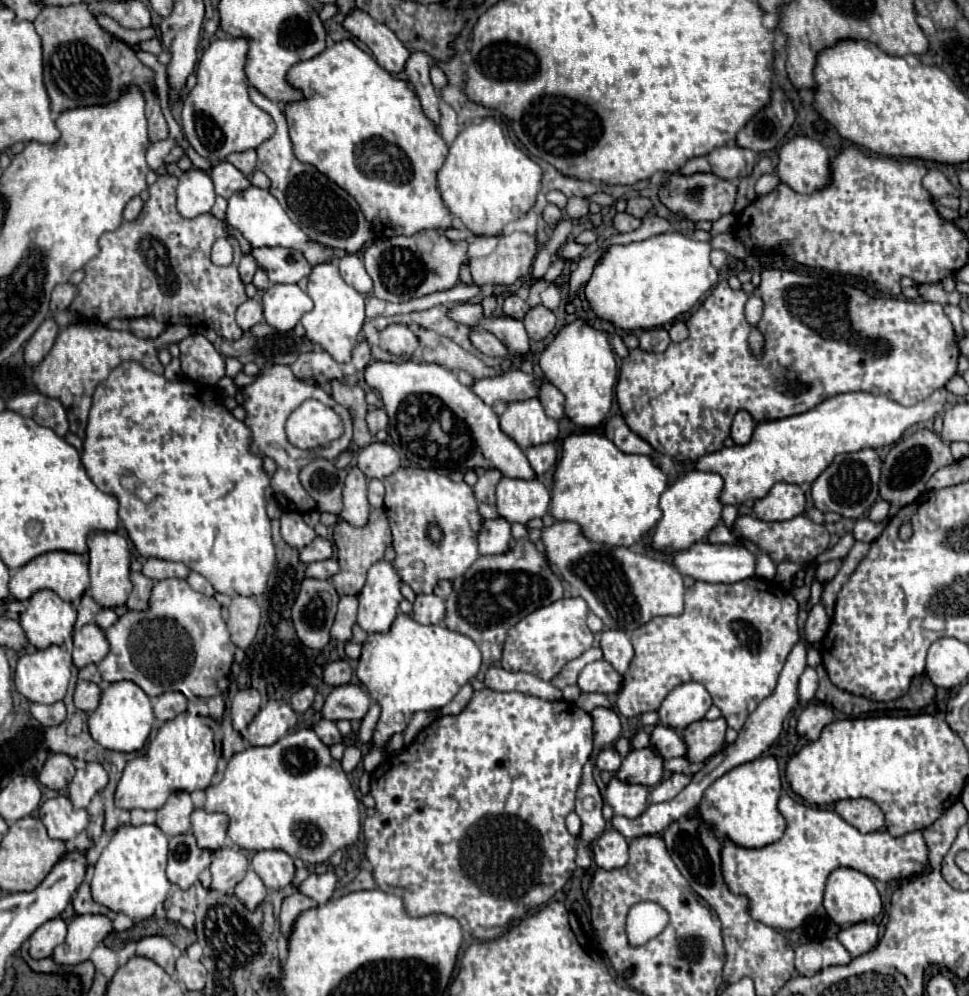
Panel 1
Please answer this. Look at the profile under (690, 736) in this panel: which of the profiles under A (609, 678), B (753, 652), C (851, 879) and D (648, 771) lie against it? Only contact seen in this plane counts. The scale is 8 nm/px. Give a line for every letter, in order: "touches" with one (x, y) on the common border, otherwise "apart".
A: apart
B: touches (725, 721)
C: apart
D: apart

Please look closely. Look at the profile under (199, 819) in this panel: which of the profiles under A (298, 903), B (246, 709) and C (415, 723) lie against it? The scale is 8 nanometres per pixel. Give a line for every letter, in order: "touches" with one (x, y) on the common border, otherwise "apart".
A: apart
B: apart
C: apart

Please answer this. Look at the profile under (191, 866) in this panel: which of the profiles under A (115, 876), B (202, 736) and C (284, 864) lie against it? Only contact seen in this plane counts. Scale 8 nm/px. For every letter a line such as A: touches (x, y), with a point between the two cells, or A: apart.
A: touches (166, 862)
B: apart
C: apart

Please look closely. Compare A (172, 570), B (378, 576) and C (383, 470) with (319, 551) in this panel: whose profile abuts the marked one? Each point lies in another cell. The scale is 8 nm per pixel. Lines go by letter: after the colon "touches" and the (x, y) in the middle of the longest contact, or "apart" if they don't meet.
A: apart
B: apart
C: apart

